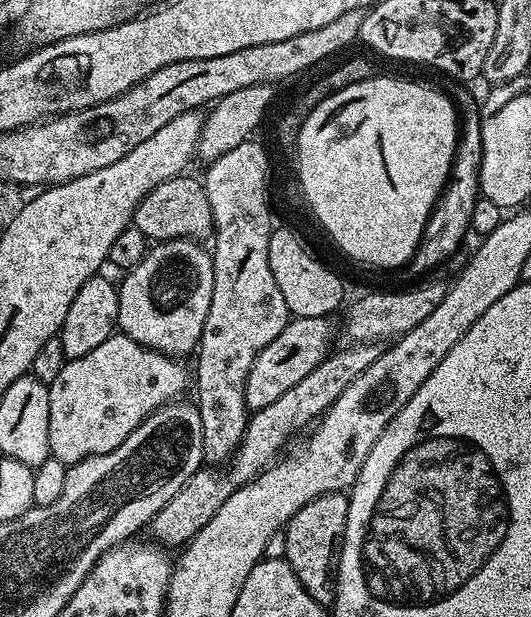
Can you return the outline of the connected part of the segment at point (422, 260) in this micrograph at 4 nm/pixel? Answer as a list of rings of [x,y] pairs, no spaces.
[[[460,88],[460,91],[454,94],[454,102],[458,107],[459,121],[462,123],[458,130],[456,157],[452,163],[450,181],[442,195],[438,216],[429,221],[428,228],[420,239],[420,247],[412,255],[410,270],[416,274],[424,274],[427,270],[434,269],[439,262],[446,261],[459,248],[464,233],[469,233],[471,210],[475,206],[480,188],[480,111],[467,89]]]

